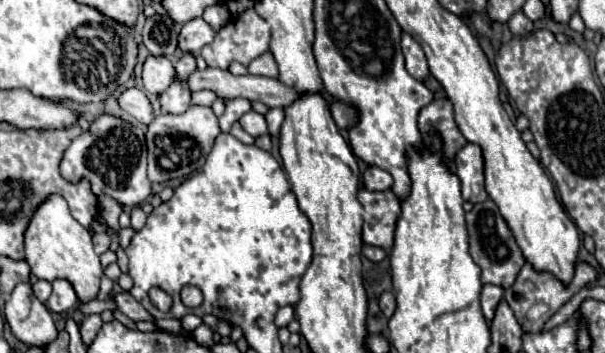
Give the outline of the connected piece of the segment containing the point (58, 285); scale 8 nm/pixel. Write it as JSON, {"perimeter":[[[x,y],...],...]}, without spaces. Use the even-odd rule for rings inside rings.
{"perimeter":[[[65,279],[53,281],[53,293],[47,301],[47,307],[55,313],[65,313],[73,309],[75,305],[77,305],[77,295],[73,291],[73,285],[69,285],[69,281]]]}

